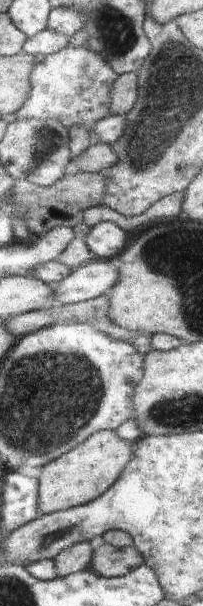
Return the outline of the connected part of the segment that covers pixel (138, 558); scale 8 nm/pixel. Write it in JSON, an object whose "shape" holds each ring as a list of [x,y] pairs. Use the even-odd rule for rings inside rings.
{"shape":[[[104,544],[95,551],[92,570],[99,575],[119,578],[137,570],[146,564],[145,555],[134,547],[122,548],[112,544]]]}

